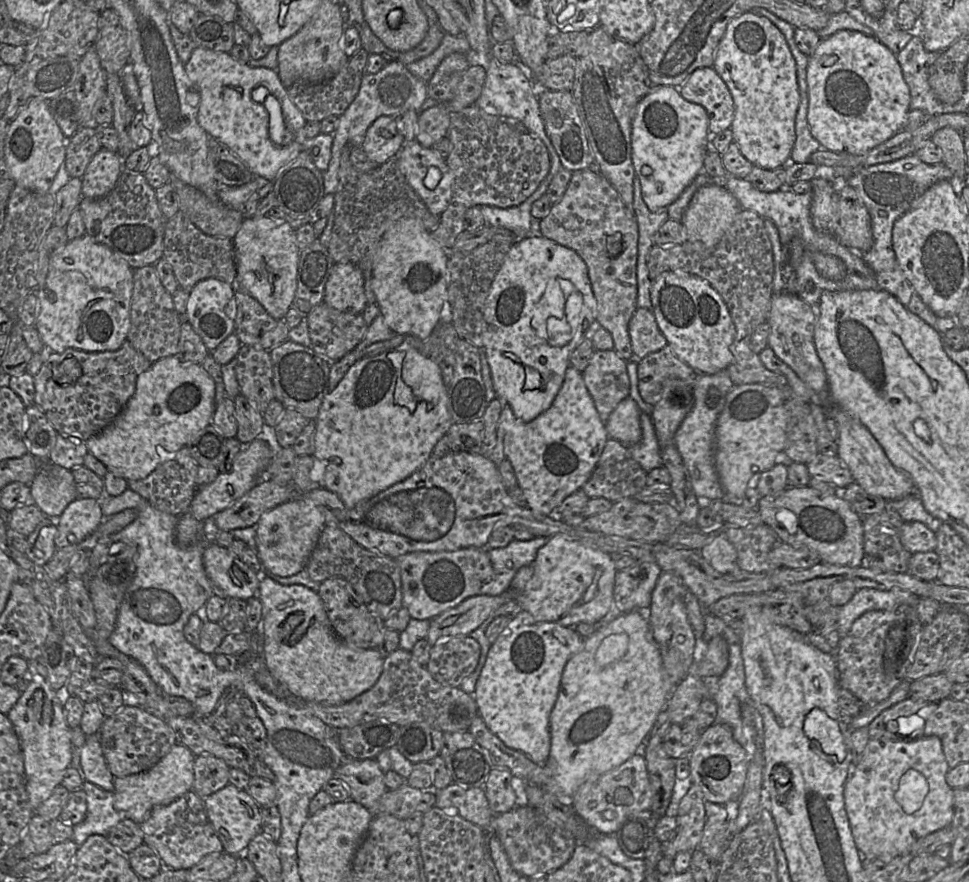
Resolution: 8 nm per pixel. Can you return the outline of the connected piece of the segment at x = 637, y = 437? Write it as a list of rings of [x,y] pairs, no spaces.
[[[628,396],[620,401],[605,422],[609,438],[626,446],[637,444],[642,438],[641,413],[631,397]]]

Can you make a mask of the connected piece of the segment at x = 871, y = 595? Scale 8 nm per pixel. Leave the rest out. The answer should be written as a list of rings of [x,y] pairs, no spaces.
[[[862,588],[857,589],[853,597],[844,605],[838,607],[838,620],[836,629],[840,639],[847,635],[853,622],[868,611],[889,611],[901,604],[916,606],[917,595],[893,588],[888,591]]]

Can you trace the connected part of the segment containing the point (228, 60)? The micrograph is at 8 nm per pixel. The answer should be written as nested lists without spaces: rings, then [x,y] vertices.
[[[196,47],[191,58],[184,64],[189,79],[195,84],[200,94],[197,120],[199,125],[209,134],[224,143],[252,172],[268,181],[273,181],[278,171],[285,165],[290,164],[303,150],[303,146],[293,139],[286,145],[274,144],[269,136],[269,113],[264,106],[264,98],[267,93],[275,96],[282,109],[285,126],[293,136],[306,124],[301,111],[292,102],[286,88],[276,70],[265,67],[251,67],[235,59],[230,52],[217,52],[203,47]]]

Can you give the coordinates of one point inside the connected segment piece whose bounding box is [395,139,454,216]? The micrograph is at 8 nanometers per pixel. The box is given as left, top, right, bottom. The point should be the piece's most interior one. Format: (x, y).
(428, 174)

